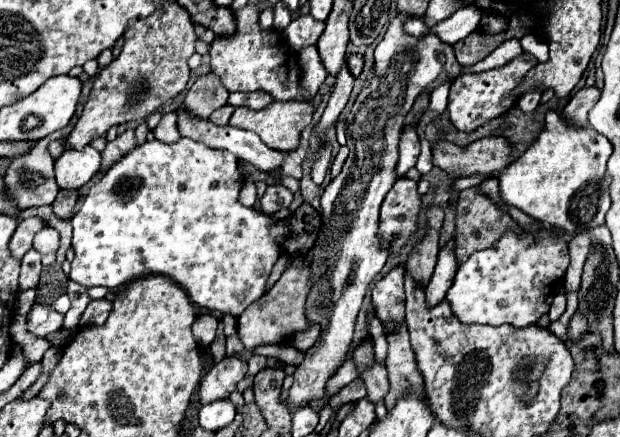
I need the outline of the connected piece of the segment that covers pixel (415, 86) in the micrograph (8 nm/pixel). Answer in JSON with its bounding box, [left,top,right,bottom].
[288,16,522,406]

